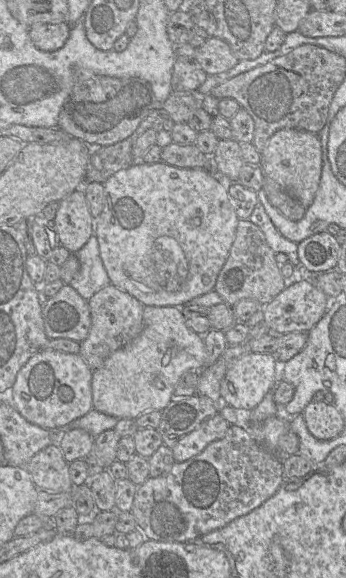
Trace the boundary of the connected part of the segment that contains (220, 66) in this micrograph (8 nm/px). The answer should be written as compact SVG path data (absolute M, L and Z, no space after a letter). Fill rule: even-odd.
M210 37L203 45L196 48L193 60L207 75L228 71L239 62L230 46L224 40L216 37Z

